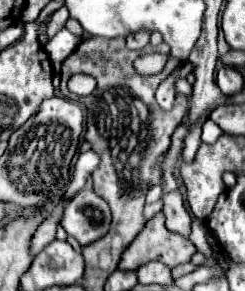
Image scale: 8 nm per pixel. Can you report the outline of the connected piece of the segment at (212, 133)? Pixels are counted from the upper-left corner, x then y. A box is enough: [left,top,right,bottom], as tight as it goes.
[202,120,224,144]

